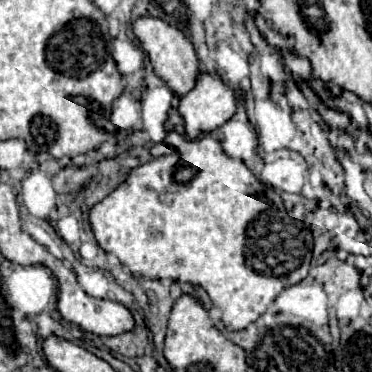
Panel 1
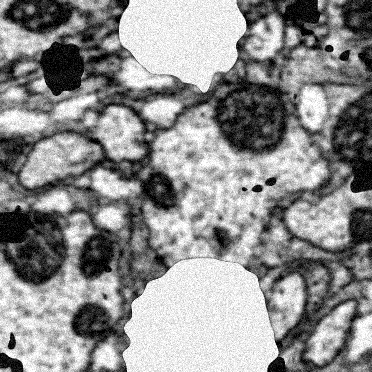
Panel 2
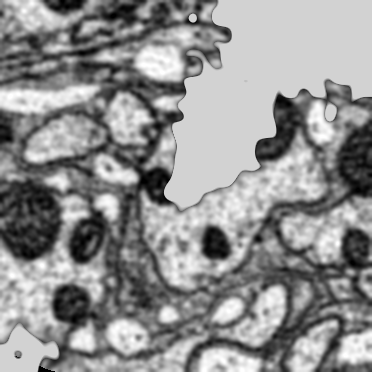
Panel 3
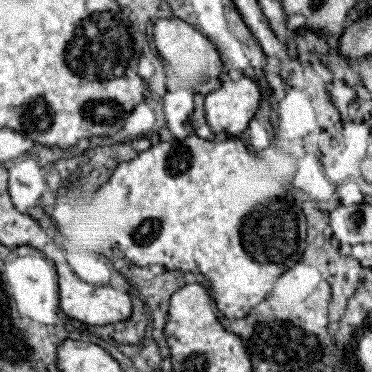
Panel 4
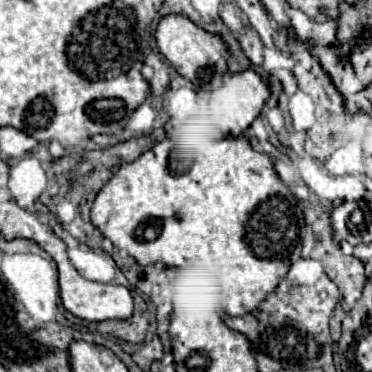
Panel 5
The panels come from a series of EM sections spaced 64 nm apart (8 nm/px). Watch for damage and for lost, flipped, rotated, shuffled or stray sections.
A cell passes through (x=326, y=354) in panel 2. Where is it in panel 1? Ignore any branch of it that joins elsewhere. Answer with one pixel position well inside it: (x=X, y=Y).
(x=71, y=360)

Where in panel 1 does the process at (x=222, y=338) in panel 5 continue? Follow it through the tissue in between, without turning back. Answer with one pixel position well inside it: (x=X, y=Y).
(x=210, y=370)

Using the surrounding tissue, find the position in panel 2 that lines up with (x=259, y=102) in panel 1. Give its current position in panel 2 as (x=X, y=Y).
(x=128, y=85)

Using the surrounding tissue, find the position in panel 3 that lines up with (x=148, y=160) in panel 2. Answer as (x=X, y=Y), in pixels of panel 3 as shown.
(x=152, y=155)

